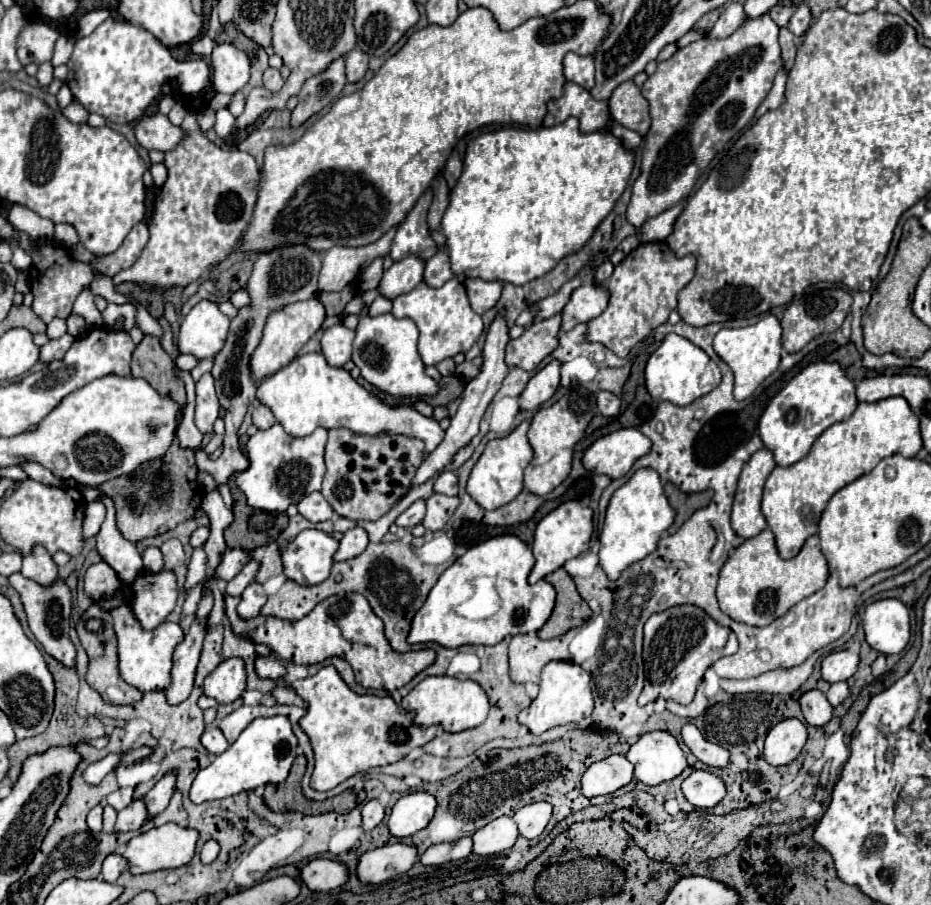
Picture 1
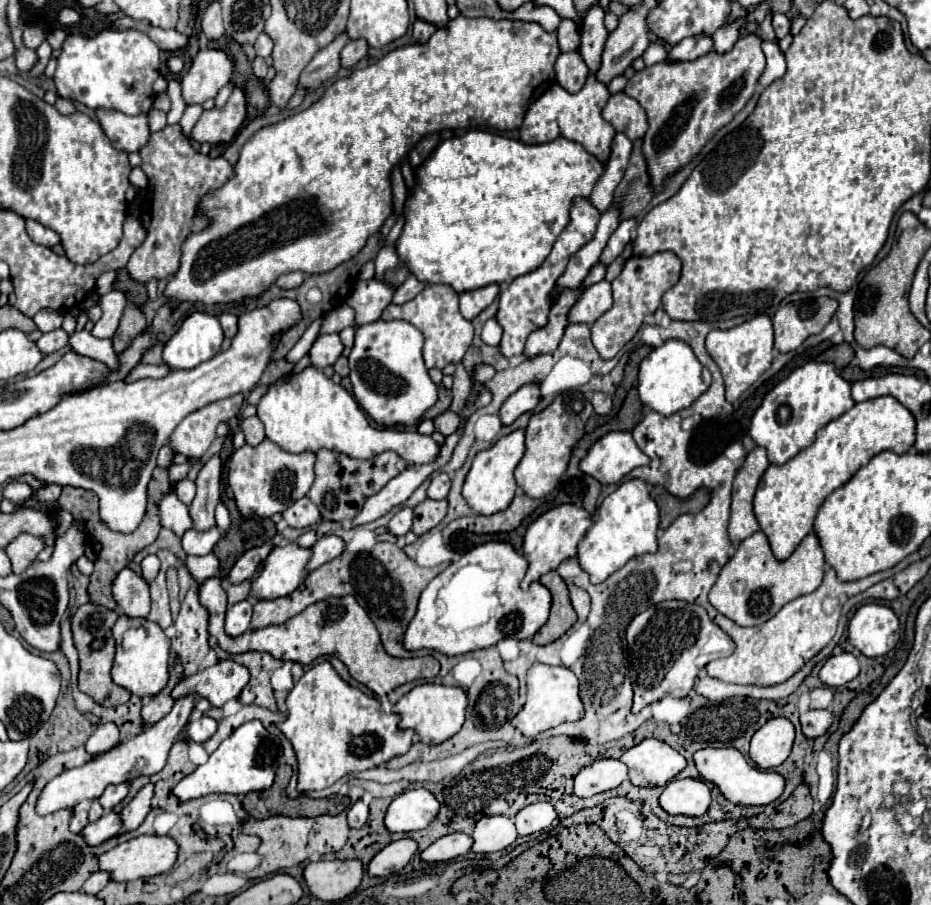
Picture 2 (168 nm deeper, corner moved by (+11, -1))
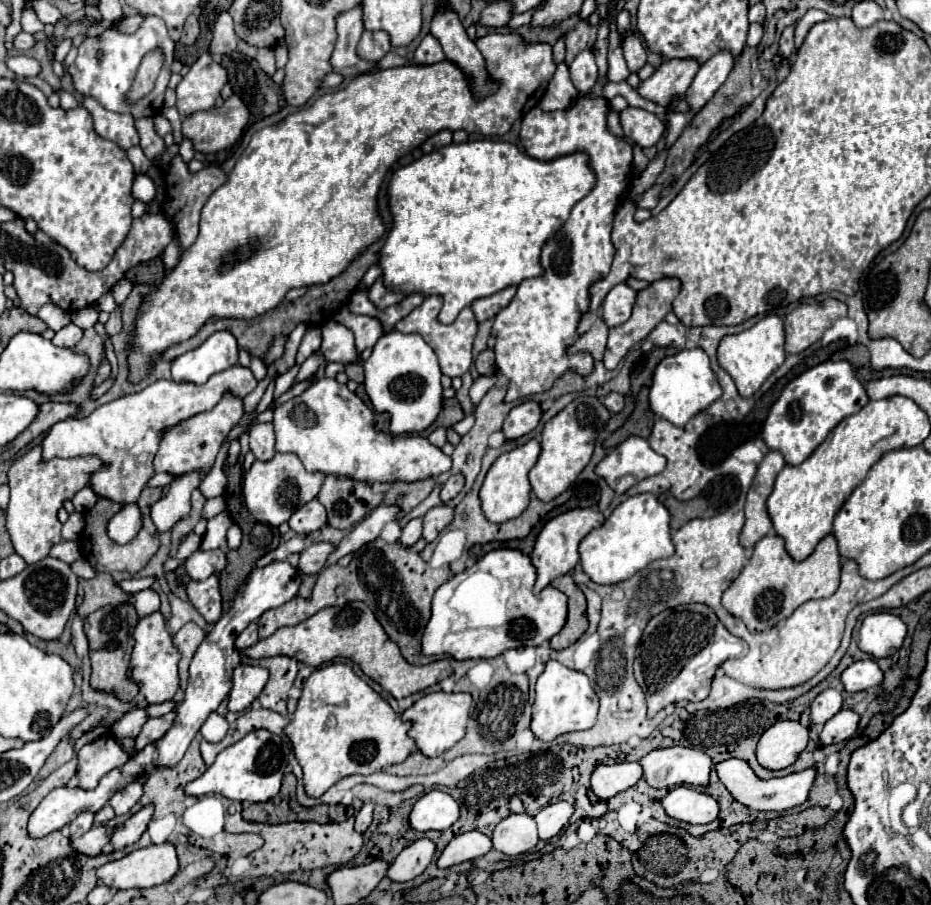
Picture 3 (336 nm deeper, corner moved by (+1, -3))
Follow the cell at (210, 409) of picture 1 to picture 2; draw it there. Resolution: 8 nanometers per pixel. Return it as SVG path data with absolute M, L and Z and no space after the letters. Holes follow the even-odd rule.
M239 393L227 399L219 399L203 409L197 409L175 427L169 437L169 447L175 455L181 453L185 457L201 457L215 439L217 425L237 417L241 405L243 395Z

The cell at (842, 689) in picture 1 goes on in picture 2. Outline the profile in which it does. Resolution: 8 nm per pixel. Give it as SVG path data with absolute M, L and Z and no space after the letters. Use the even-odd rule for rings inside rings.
M823 687L823 689L813 689L809 693L811 697L811 703L809 703L809 709L827 709L831 707L833 703L833 693L829 687Z

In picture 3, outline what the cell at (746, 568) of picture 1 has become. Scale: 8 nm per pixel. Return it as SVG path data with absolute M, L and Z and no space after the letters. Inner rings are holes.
M765 535L755 545L753 557L743 567L739 577L723 593L721 603L731 615L743 619L749 631L759 633L767 627L773 627L777 621L787 619L801 603L833 595L839 587L839 573L839 551L833 535L823 537L815 551L799 563L787 555L779 535Z

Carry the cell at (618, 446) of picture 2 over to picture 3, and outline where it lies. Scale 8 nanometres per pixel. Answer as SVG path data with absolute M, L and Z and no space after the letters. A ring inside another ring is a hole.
M627 437L599 461L595 473L603 477L617 495L621 495L641 479L661 473L665 463L667 461L649 447L647 439Z

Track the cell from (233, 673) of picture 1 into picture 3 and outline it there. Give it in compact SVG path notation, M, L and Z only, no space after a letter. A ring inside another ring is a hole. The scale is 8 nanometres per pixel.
M239 665L233 669L233 687L229 691L229 711L247 709L259 691L265 687L269 675L263 667Z

